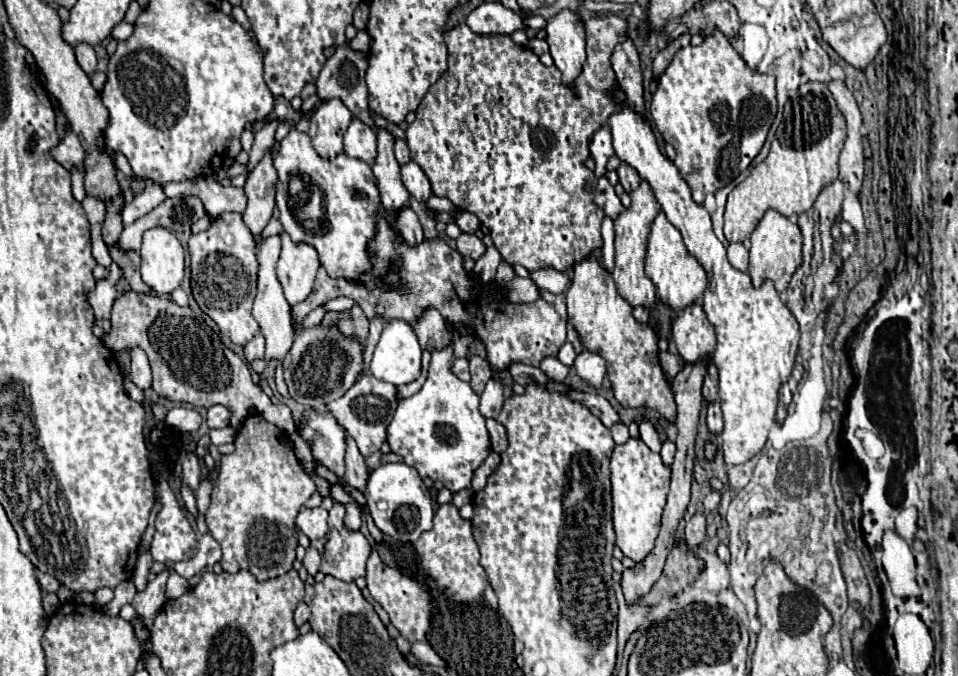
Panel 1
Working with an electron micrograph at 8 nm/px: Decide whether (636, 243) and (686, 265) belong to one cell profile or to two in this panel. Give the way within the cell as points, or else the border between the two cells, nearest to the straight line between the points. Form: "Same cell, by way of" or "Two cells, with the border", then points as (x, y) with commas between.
Two cells, with the border (658, 298), (654, 283), (646, 276), (645, 259), (652, 222), (654, 222), (656, 216), (661, 211)

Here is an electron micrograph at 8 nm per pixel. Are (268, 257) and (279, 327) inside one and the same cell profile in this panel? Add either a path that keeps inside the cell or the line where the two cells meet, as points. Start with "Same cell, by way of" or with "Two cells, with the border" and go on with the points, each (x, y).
Same cell, by way of (273, 292)

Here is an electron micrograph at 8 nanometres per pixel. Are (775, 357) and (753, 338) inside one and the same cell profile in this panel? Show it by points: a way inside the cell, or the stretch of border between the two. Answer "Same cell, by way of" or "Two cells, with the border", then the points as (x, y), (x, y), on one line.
Same cell, by way of (771, 357)

